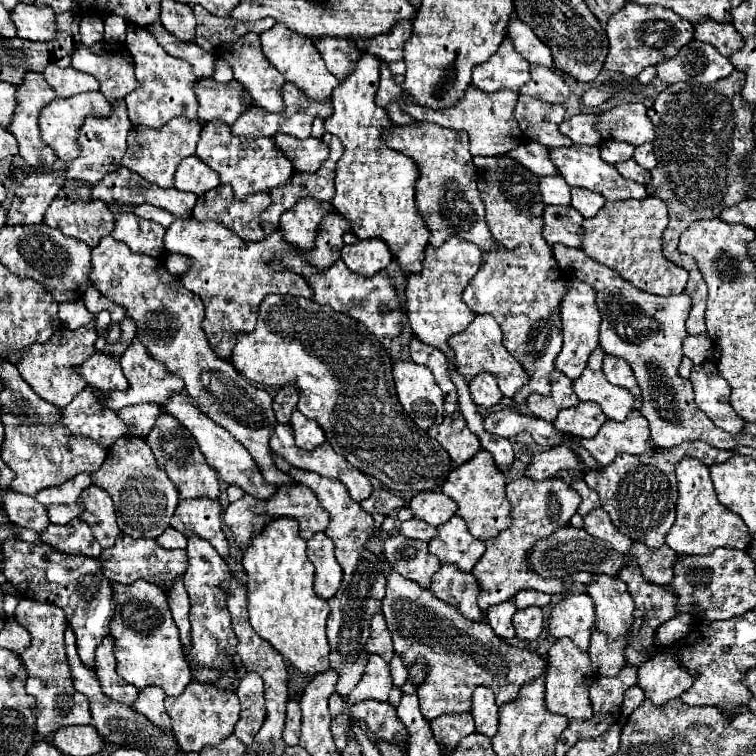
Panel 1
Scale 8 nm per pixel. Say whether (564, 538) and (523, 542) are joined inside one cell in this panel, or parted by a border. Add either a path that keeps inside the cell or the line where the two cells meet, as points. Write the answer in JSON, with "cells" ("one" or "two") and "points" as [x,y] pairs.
{"cells":"two","points":[[530,561],[531,551],[534,549],[534,544],[537,541],[542,541],[542,538],[549,537],[557,529],[567,528],[567,525],[569,525]]}

